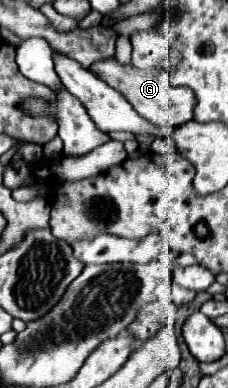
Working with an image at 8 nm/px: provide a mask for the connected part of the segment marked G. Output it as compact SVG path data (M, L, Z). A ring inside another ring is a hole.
M114 57L96 61L94 65L90 65L90 71L96 73L100 79L104 79L108 85L112 85L116 91L120 91L142 117L146 117L158 127L176 127L192 119L196 103L194 93L186 87L172 87L170 73L166 73L164 69L134 69L132 63L122 65Z

